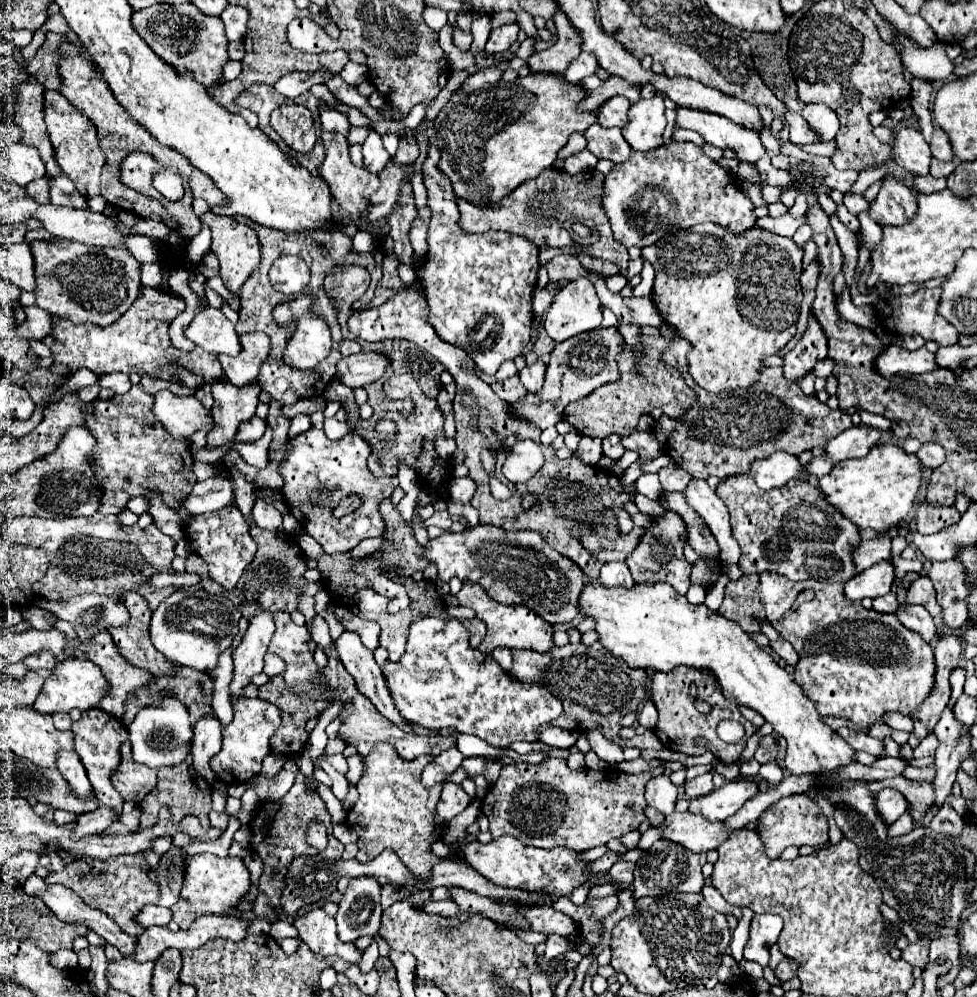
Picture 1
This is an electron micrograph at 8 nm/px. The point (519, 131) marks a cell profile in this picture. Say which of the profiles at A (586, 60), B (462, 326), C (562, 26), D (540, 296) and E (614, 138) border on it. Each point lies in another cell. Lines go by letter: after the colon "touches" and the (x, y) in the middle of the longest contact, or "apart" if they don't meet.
A: touches (568, 80)
B: touches (446, 176)
C: touches (545, 73)
D: apart
E: touches (589, 126)

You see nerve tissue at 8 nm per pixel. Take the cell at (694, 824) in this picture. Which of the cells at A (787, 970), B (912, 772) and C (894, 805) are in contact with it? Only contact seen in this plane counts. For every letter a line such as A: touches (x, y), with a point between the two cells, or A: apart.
A: apart
B: apart
C: apart

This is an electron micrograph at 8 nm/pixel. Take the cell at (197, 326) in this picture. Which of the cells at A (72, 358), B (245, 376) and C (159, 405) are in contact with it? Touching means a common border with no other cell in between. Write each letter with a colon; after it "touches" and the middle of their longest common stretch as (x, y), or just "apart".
A: touches (207, 350)
B: touches (233, 355)
C: apart

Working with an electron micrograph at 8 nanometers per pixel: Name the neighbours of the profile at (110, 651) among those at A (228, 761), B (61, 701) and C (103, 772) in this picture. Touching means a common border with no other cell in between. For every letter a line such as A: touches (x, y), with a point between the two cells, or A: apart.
A: apart
B: touches (102, 674)
C: touches (109, 713)

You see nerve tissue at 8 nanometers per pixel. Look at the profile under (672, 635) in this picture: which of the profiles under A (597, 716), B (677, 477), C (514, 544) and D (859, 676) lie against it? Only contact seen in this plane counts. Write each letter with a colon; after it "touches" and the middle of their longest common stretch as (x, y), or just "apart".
A: touches (618, 657)
B: apart
C: touches (580, 595)
D: touches (807, 696)

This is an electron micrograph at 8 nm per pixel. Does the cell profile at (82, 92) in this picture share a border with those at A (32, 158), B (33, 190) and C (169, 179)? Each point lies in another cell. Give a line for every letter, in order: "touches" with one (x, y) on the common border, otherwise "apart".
A: apart
B: apart
C: touches (173, 170)

